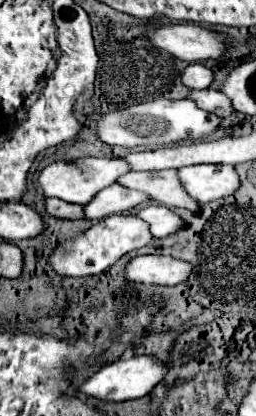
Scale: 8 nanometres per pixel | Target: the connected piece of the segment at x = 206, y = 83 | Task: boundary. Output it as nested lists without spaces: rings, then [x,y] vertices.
[[[189,64],[181,76],[183,84],[189,88],[209,88],[215,80],[213,70],[205,68],[203,64]]]

